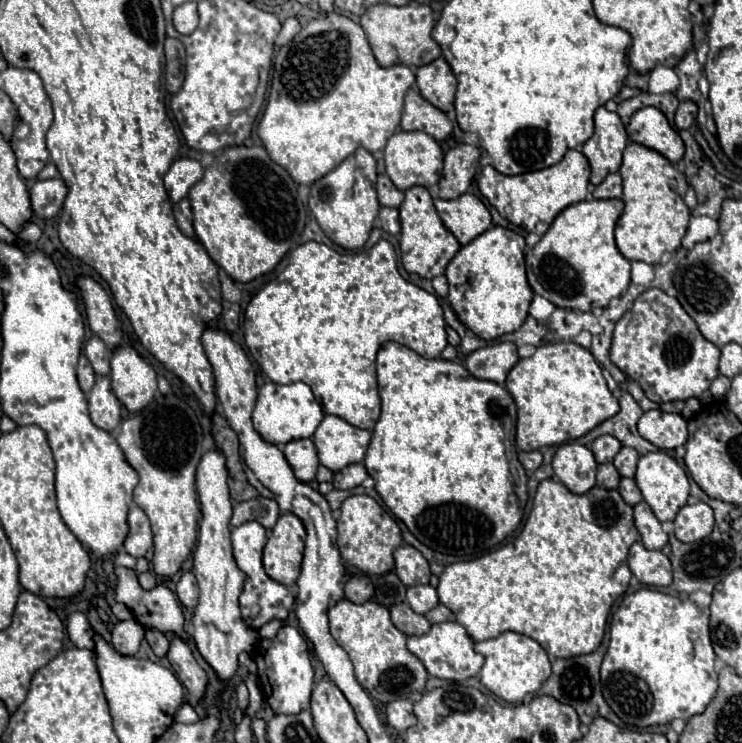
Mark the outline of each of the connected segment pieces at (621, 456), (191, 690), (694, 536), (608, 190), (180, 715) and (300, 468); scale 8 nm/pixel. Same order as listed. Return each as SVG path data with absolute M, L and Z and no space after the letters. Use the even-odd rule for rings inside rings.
M621 448L613 460L613 466L617 468L617 472L621 476L627 476L627 478L633 478L635 476L635 466L637 466L637 460L639 460L639 454L633 450L633 448Z
M179 636L171 638L169 650L167 650L167 660L169 660L171 668L175 670L177 678L181 680L181 684L185 686L185 690L189 694L189 702L197 704L203 698L203 692L207 686L207 676L201 670L201 666L195 662L189 646Z
M705 502L687 504L675 516L675 536L681 542L697 542L713 530L713 510Z
M615 172L615 174L609 174L599 186L595 186L593 196L595 198L621 198L621 192L623 192L621 176Z
M189 703L182 704L174 717L176 722L191 724L199 720L199 716Z
M293 440L293 442L285 444L283 454L285 454L289 466L293 468L295 476L301 482L315 480L319 458L317 458L317 450L315 450L313 440Z

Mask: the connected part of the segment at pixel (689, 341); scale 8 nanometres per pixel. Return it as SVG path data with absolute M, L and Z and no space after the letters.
M649 288L641 296L637 296L633 308L615 324L613 346L611 346L611 362L629 378L633 378L645 392L645 396L653 402L673 402L673 400L689 400L699 398L709 390L711 382L719 376L719 348L705 340L693 324L693 318L681 308L677 298L667 296L659 288Z

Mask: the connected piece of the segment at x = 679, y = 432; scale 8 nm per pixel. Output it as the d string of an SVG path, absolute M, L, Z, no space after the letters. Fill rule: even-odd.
M649 410L639 418L637 430L661 450L673 450L687 442L687 420L681 414Z

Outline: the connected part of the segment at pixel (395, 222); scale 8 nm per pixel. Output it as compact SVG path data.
M383 206L379 210L379 220L381 220L381 228L389 234L399 234L401 224L399 224L399 210L397 208L387 208Z

